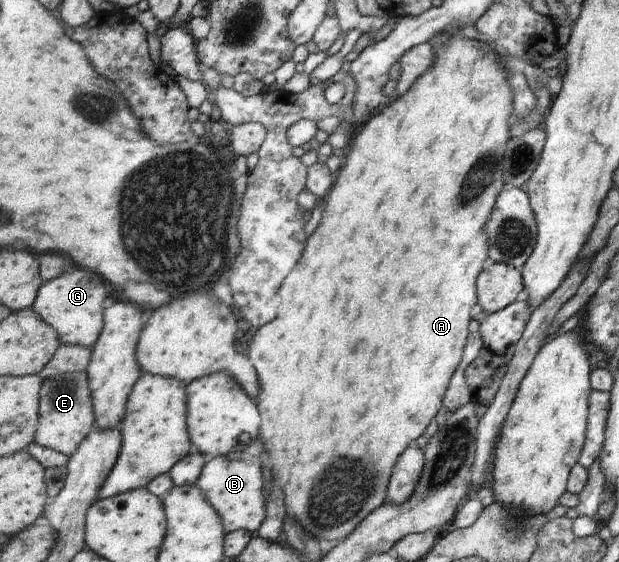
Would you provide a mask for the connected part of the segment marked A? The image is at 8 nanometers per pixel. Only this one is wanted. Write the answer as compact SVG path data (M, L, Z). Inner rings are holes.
M453 29L452 35L449 37L446 44L440 42L433 42L434 50L436 53L435 65L429 72L424 76L421 76L414 84L413 87L405 95L397 96L397 100L394 104L389 107L380 108L374 113L370 119L366 120L363 124L363 129L353 141L350 142L349 146L346 147L346 153L348 159L346 160L345 166L338 171L336 183L329 191L327 200L327 210L323 214L323 222L321 226L315 230L315 234L311 234L306 241L307 250L303 252L303 262L299 262L299 266L295 266L295 270L291 270L291 274L287 276L287 282L283 282L283 304L279 306L279 318L263 328L259 328L259 332L255 333L255 338L251 342L251 352L249 352L249 358L251 362L255 362L255 370L259 370L259 382L263 382L263 390L259 390L259 410L263 410L263 434L261 434L261 442L269 454L269 468L271 472L275 474L273 476L273 484L275 484L282 492L285 492L284 496L286 500L286 508L288 516L296 523L299 524L306 532L309 532L314 538L318 540L338 540L345 541L362 523L370 517L375 510L378 510L387 502L388 491L390 488L390 481L394 474L395 466L398 465L399 458L406 453L406 449L410 448L411 442L415 442L417 438L421 438L423 434L426 434L428 427L434 422L439 408L443 405L443 396L447 392L447 386L453 379L453 374L457 371L457 366L461 364L461 358L463 358L463 348L467 344L470 338L469 333L469 322L473 319L471 316L471 310L473 306L478 304L478 284L479 274L483 272L485 268L485 262L487 262L487 252L490 252L490 240L489 235L485 234L486 225L490 222L491 214L495 209L498 202L498 197L501 192L506 188L503 179L503 160L505 159L506 147L511 140L511 128L514 120L514 90L510 86L510 75L502 62L502 59L498 56L497 48L493 48L495 45L491 40L481 43L472 39L467 39L466 36L461 34L461 29Z

